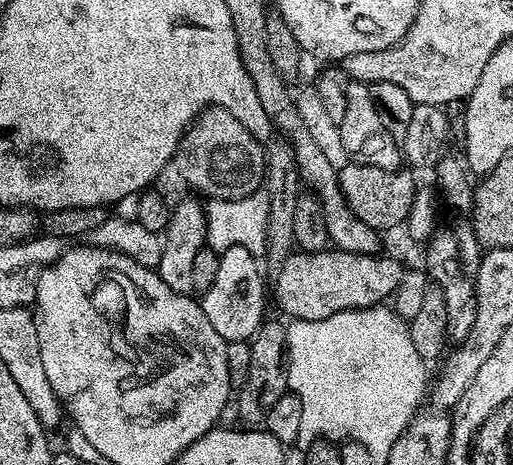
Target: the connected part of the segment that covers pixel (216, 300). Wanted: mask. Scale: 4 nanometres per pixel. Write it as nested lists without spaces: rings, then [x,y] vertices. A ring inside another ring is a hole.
[[[234,247],[225,249],[219,257],[217,278],[213,285],[202,292],[201,302],[209,325],[221,333],[228,343],[242,343],[250,340],[264,322],[263,315],[263,279],[259,276],[259,263],[249,249]]]

